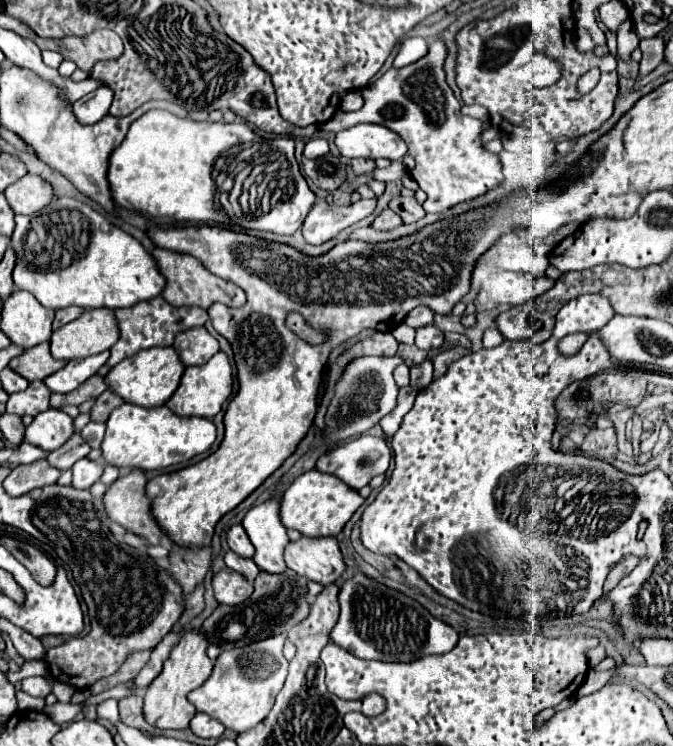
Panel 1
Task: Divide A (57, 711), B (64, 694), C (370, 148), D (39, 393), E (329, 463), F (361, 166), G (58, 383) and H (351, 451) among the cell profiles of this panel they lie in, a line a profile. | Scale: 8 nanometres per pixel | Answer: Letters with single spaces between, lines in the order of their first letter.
A
B
C
D
E H
F
G

